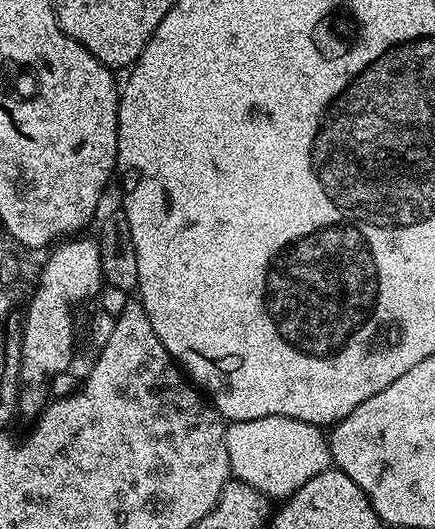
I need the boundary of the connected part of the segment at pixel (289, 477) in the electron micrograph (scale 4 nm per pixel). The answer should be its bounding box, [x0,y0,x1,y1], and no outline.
[226,416,332,500]

